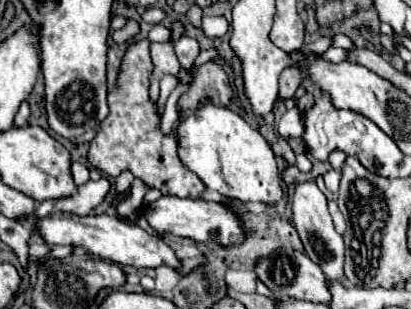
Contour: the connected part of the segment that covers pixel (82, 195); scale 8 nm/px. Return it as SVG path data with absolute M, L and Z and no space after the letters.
M101 177L99 181L87 181L71 197L43 201L35 213L37 217L49 217L49 213L77 213L79 217L85 217L85 213L91 213L105 199L109 187L111 181L107 177Z

